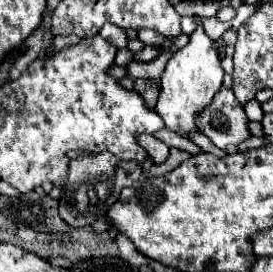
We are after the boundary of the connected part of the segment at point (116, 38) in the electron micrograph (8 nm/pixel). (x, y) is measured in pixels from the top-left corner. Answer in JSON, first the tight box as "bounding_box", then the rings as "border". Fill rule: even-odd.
{"bounding_box":[99,24,129,48],"border":[[[105,24],[105,26],[99,30],[99,34],[101,34],[107,42],[111,42],[113,46],[117,46],[117,48],[125,48],[127,42],[129,42],[127,32],[121,30],[119,26],[113,26],[113,24]]]}

